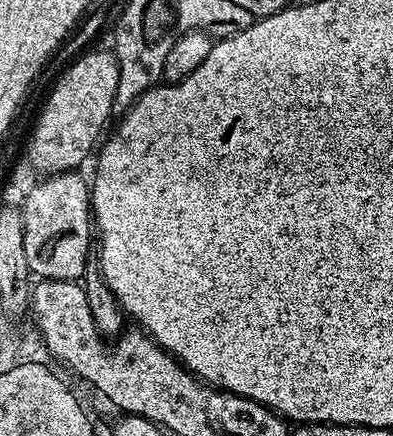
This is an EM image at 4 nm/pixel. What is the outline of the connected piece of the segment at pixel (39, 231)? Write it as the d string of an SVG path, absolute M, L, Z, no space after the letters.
M56 173L39 180L24 203L24 255L35 278L78 281L88 272L86 260L92 257L91 186L80 174Z

